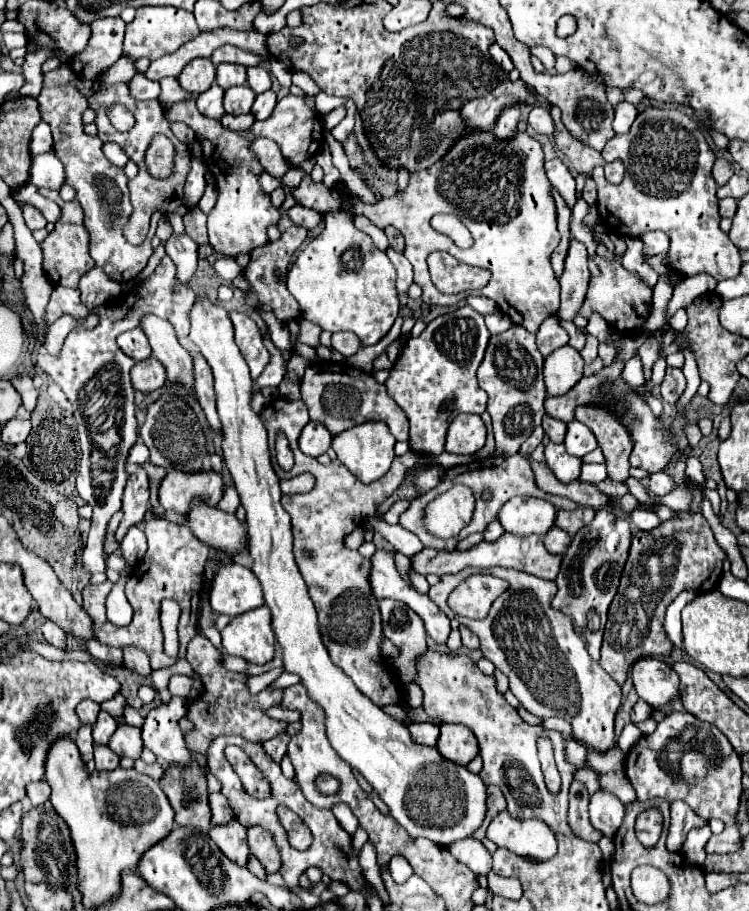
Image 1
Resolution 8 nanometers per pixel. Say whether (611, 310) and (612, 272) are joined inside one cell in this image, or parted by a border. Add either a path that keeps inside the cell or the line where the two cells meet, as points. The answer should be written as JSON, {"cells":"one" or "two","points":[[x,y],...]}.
{"cells":"one","points":[[609,291]]}

